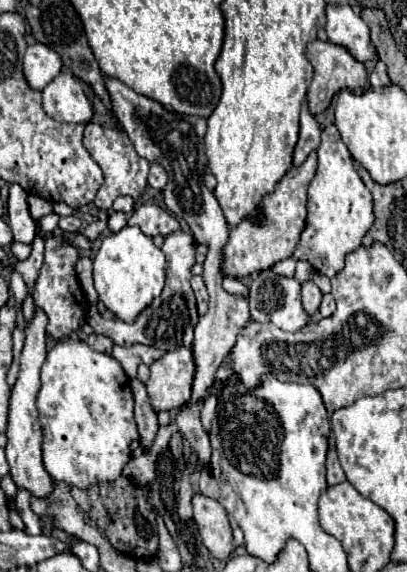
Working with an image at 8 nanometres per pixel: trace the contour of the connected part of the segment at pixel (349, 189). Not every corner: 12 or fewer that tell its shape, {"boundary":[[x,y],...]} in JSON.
{"boundary":[[328,125],[294,259],[326,277],[374,225],[372,195]]}

